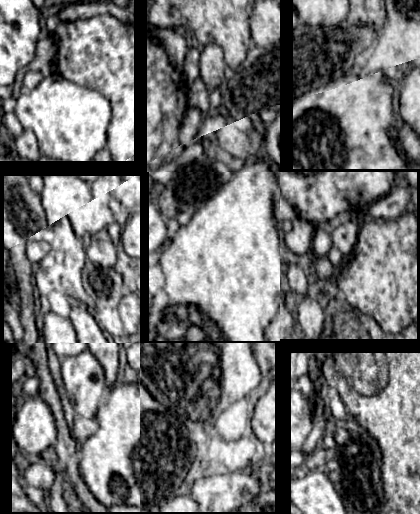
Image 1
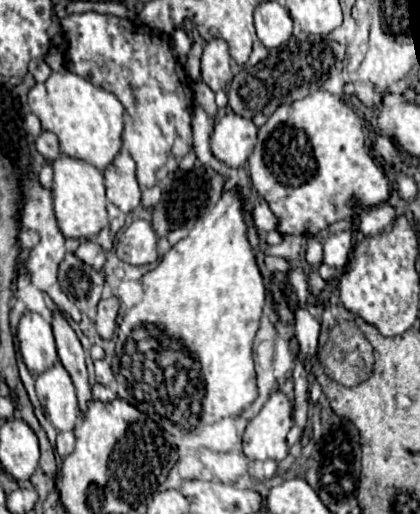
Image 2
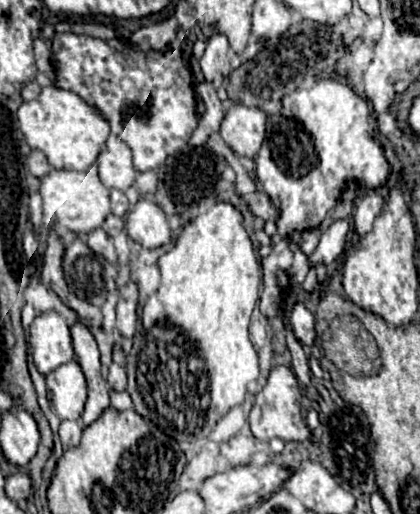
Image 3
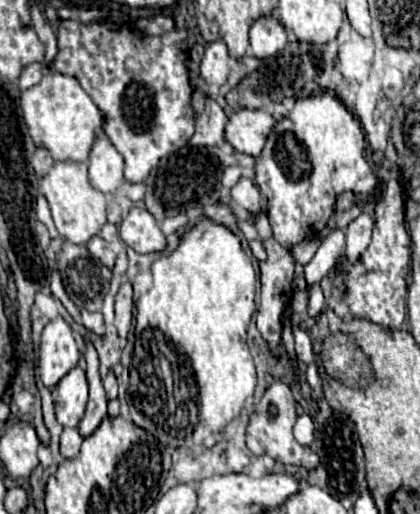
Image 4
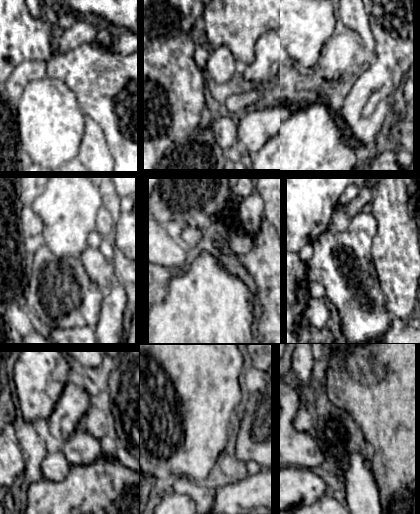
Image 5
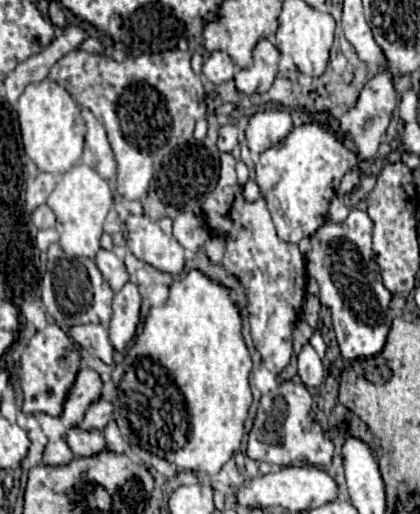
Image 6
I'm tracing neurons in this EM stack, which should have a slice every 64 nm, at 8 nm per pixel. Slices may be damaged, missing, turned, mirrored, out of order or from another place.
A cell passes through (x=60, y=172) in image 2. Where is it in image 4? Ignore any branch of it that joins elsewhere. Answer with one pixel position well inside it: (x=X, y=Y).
(x=78, y=209)

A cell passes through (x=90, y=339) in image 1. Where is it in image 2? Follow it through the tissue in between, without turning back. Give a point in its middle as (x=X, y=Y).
(x=71, y=354)

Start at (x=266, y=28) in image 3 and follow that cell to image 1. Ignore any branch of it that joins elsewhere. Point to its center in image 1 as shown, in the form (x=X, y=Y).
(x=270, y=23)

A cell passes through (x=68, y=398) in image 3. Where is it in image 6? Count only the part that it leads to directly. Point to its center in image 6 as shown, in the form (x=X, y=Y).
(x=88, y=390)

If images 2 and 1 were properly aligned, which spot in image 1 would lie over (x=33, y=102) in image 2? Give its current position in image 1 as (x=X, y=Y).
(x=16, y=109)

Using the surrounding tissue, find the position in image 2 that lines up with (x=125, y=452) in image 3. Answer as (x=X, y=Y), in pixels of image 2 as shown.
(x=117, y=447)

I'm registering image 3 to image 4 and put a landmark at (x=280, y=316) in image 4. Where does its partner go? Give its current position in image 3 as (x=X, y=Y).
(x=282, y=301)

